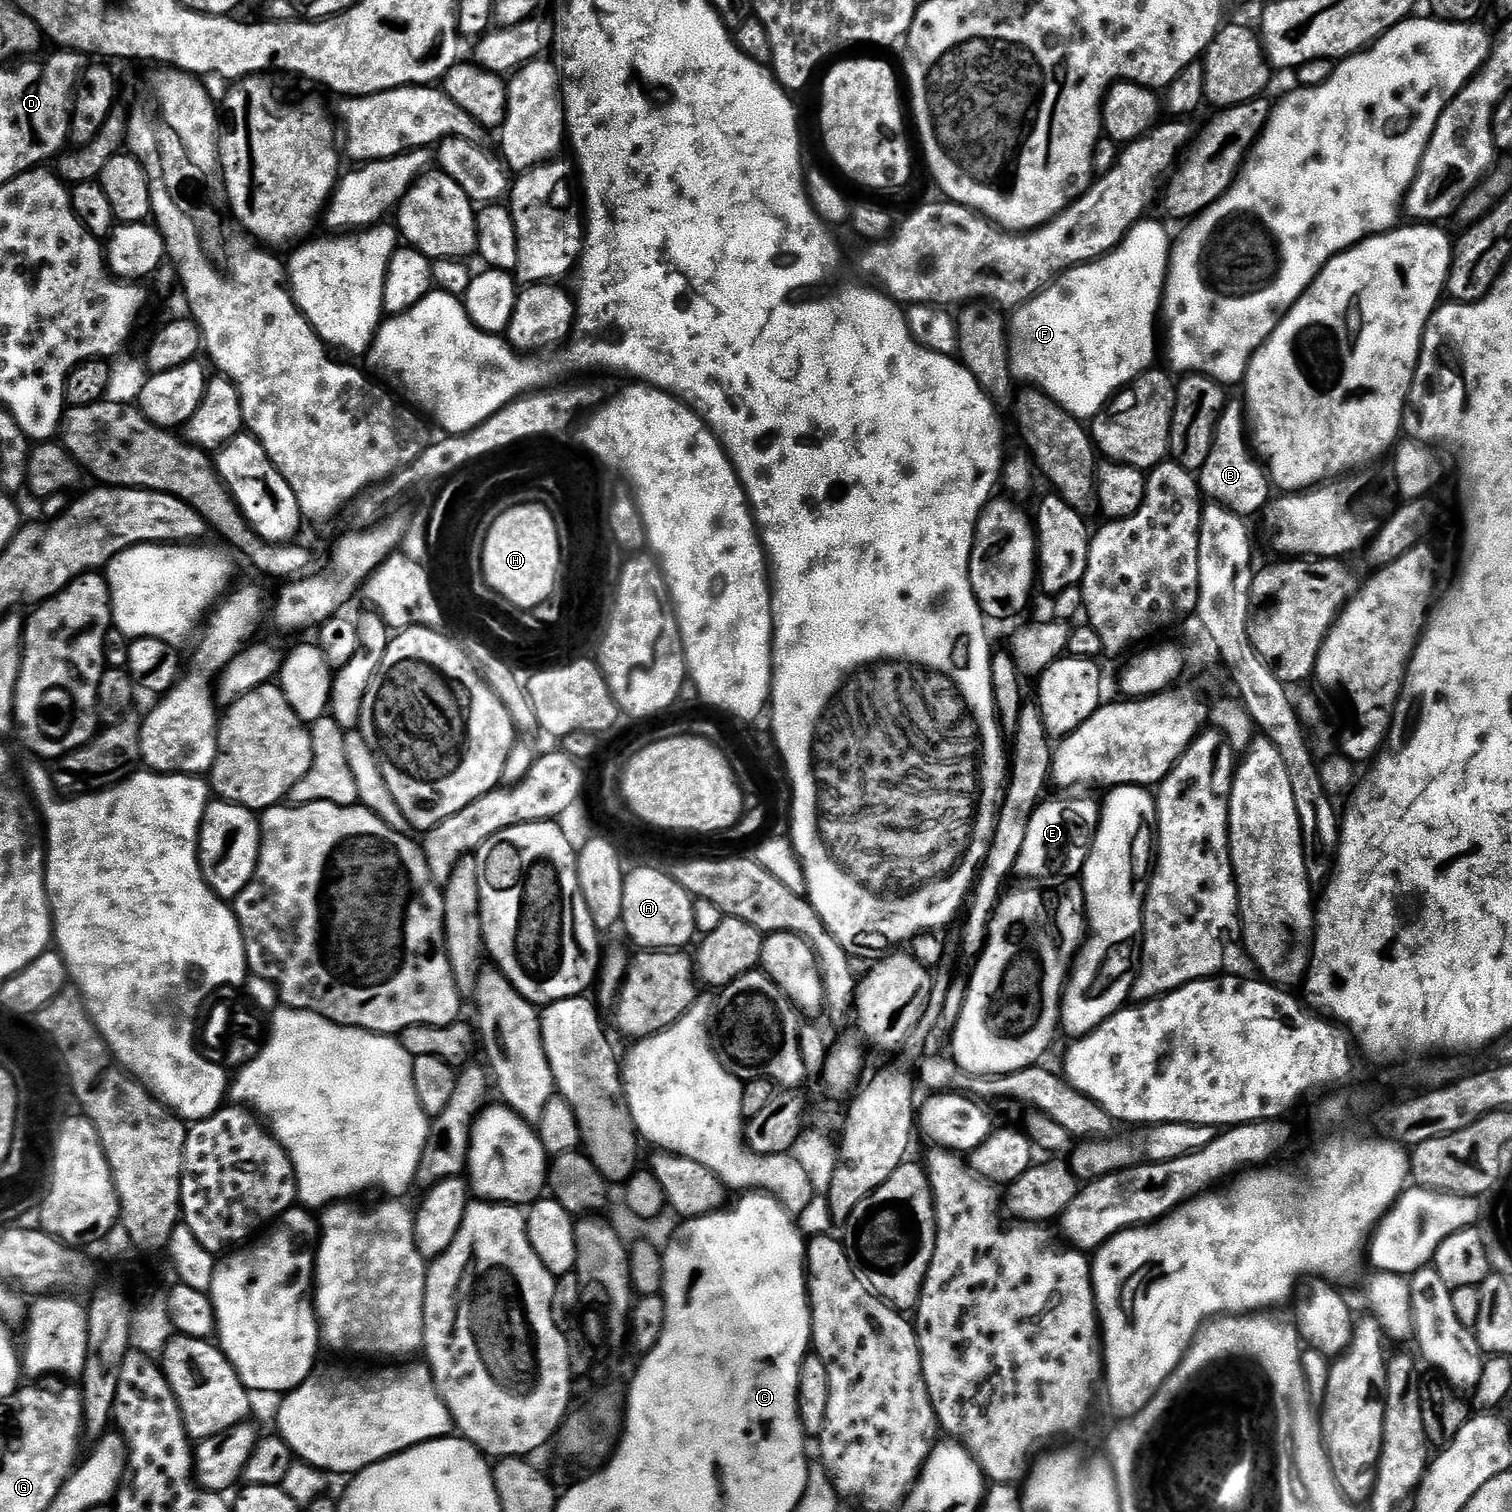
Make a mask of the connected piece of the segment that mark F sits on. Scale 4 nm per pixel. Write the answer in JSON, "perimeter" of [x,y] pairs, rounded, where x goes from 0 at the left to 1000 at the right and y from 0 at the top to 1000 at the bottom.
{"perimeter":[[[760,144],[754,145],[735,167],[720,174],[712,175],[706,179],[702,181],[690,192],[686,194],[683,198],[680,198],[673,203],[671,206],[672,210],[669,210],[667,216],[667,231],[668,231],[670,249],[673,252],[677,251],[675,253],[678,255],[688,257],[694,264],[700,266],[700,269],[702,269],[702,271],[705,271],[714,278],[720,279],[724,276],[729,270],[733,269],[733,265],[739,259],[745,257],[749,251],[752,251],[755,247],[760,245],[764,241],[762,240],[765,238],[765,220],[766,222],[766,212],[769,209],[770,200],[770,187],[772,183],[772,171],[775,167],[776,161],[776,157],[774,155],[772,157],[772,152],[766,146],[760,146]]]}

